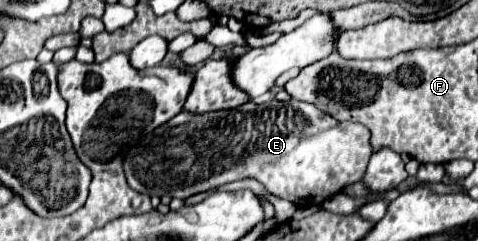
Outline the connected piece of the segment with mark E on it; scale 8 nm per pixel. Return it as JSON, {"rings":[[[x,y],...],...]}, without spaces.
{"rings":[[[274,100],[274,112],[270,108],[270,104],[254,104],[254,102],[246,102],[234,110],[220,110],[220,112],[206,112],[206,114],[194,114],[194,112],[180,112],[178,116],[174,116],[170,122],[158,126],[152,134],[144,136],[140,140],[138,146],[130,148],[124,156],[124,176],[126,176],[126,182],[130,184],[130,188],[134,188],[136,192],[142,192],[142,194],[150,194],[150,196],[162,196],[162,194],[168,194],[172,198],[188,198],[192,194],[198,194],[198,192],[208,192],[220,184],[226,184],[226,182],[234,182],[234,180],[244,180],[244,178],[252,178],[252,180],[258,180],[272,196],[276,198],[282,198],[282,200],[288,200],[296,206],[306,206],[306,204],[322,204],[326,198],[334,196],[336,192],[340,192],[344,186],[348,184],[354,184],[354,182],[360,182],[364,172],[366,172],[366,166],[368,166],[368,160],[370,160],[370,154],[372,154],[372,148],[370,148],[370,130],[366,130],[362,124],[354,124],[354,122],[338,122],[334,120],[332,116],[324,114],[322,110],[318,110],[314,104],[308,104],[308,102],[296,102],[296,100],[288,100],[286,106],[284,102],[278,102]]]}

